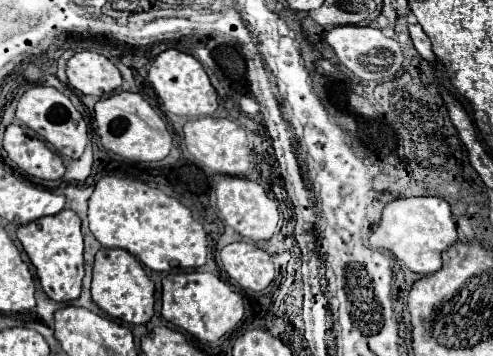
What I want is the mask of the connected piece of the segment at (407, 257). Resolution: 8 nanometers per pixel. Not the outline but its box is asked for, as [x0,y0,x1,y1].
[370,196,458,276]

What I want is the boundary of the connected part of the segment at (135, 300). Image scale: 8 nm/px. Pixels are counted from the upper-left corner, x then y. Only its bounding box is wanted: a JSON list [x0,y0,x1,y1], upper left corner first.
[92,248,154,324]

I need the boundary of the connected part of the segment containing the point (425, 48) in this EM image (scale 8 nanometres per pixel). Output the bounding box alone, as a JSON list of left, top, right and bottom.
[410,24,436,64]

